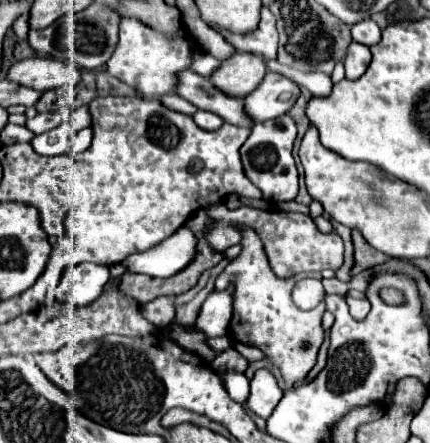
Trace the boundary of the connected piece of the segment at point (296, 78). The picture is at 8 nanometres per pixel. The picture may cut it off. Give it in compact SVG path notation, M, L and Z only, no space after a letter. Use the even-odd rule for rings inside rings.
M277 60L266 61L267 71L281 74L303 87L307 87L315 97L327 97L331 93L331 77L325 73L301 73L291 67L280 64Z

